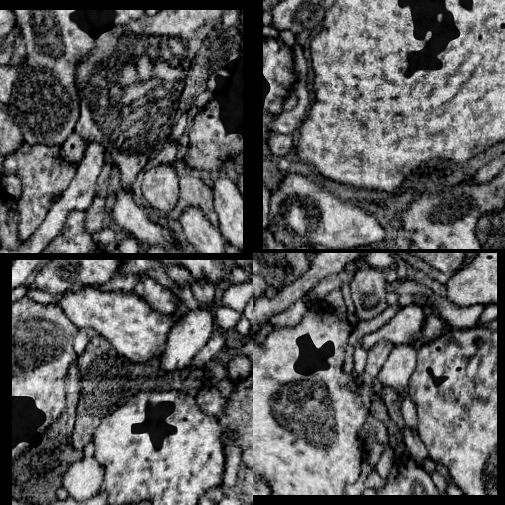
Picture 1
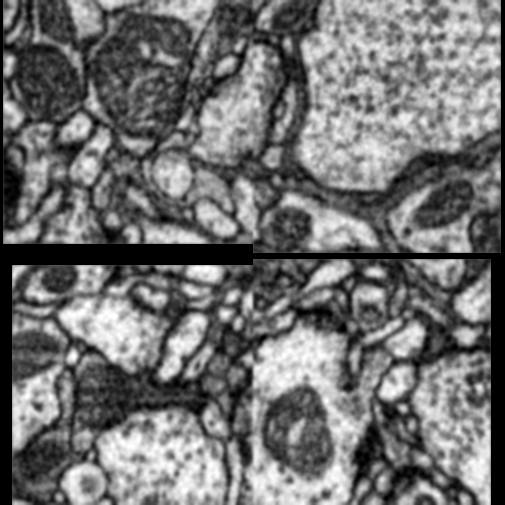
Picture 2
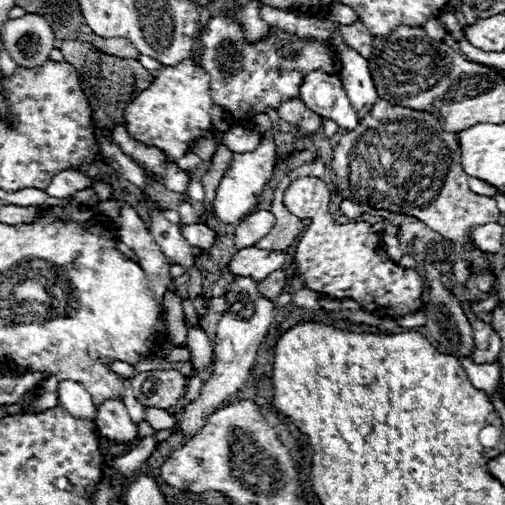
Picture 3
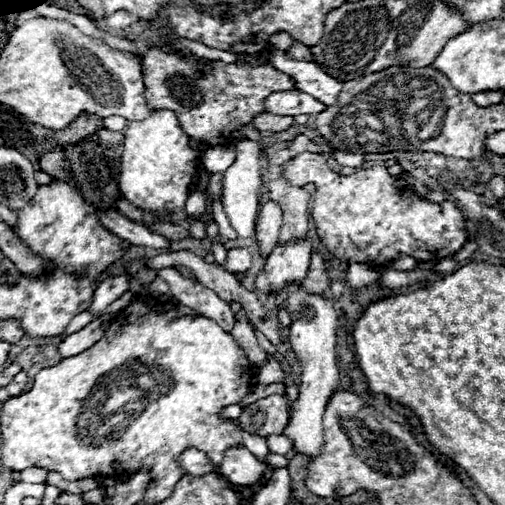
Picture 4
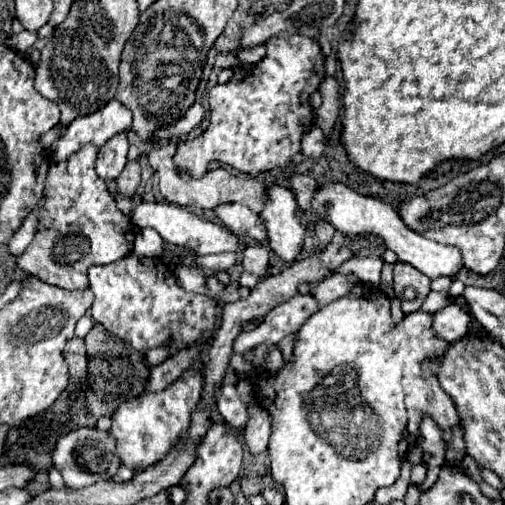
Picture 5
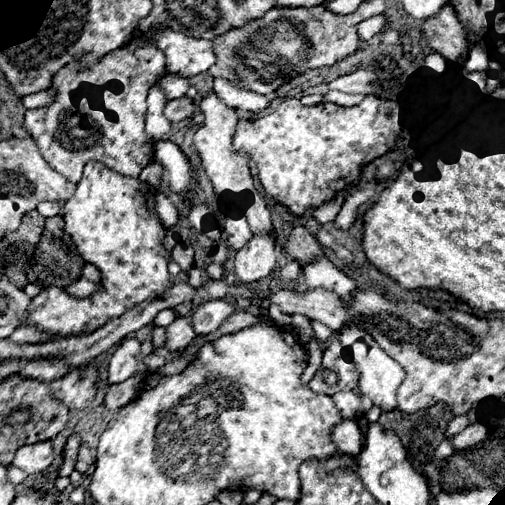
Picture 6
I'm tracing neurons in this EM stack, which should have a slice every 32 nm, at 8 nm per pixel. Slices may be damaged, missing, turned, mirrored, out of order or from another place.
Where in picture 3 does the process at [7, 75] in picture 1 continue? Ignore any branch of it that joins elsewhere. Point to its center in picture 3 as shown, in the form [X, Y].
[434, 29]

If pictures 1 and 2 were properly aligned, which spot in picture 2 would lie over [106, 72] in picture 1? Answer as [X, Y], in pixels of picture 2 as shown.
[112, 53]

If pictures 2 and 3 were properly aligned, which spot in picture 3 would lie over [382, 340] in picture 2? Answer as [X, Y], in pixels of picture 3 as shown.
[120, 393]

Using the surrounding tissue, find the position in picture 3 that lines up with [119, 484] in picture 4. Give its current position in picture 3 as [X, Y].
[0, 376]

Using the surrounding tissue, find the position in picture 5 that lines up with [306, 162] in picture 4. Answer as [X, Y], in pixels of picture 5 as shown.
[182, 161]

